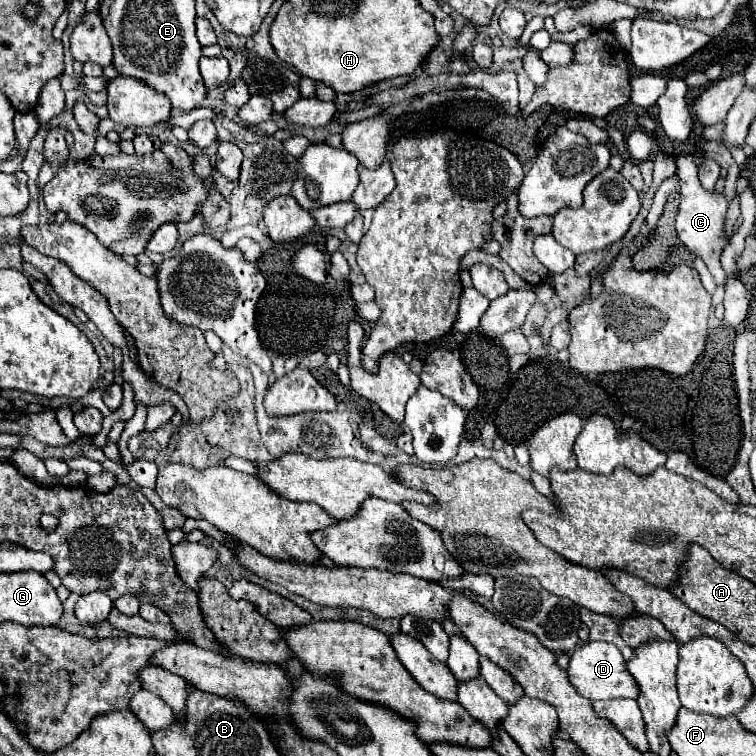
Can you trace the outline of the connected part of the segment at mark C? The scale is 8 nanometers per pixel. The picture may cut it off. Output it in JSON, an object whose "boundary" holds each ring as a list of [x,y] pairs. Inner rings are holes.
{"boundary":[[[680,156],[678,158],[678,176],[680,176],[680,182],[682,182],[682,188],[680,188],[680,208],[678,208],[678,214],[676,214],[676,232],[678,232],[678,238],[694,252],[698,254],[710,274],[714,276],[716,280],[716,286],[724,286],[724,270],[720,266],[720,254],[728,242],[728,238],[724,236],[724,218],[726,218],[726,198],[722,194],[716,194],[716,192],[710,192],[706,194],[706,190],[702,190],[700,186],[700,180],[698,180],[698,168],[694,166],[692,162],[692,156]]]}

